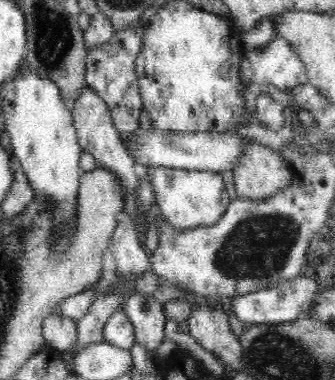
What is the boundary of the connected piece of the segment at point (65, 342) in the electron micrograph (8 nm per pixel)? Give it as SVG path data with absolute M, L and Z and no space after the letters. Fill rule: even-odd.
M49 315L42 324L46 347L55 351L70 353L78 340L77 322L68 317Z

